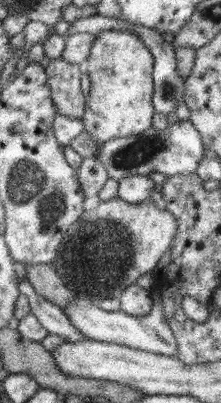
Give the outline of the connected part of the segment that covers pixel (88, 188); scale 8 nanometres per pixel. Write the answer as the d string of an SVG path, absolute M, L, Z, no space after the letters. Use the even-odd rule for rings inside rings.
M95 156L83 158L81 166L77 170L81 191L87 200L87 208L93 208L99 204L99 192L110 178L104 164Z

